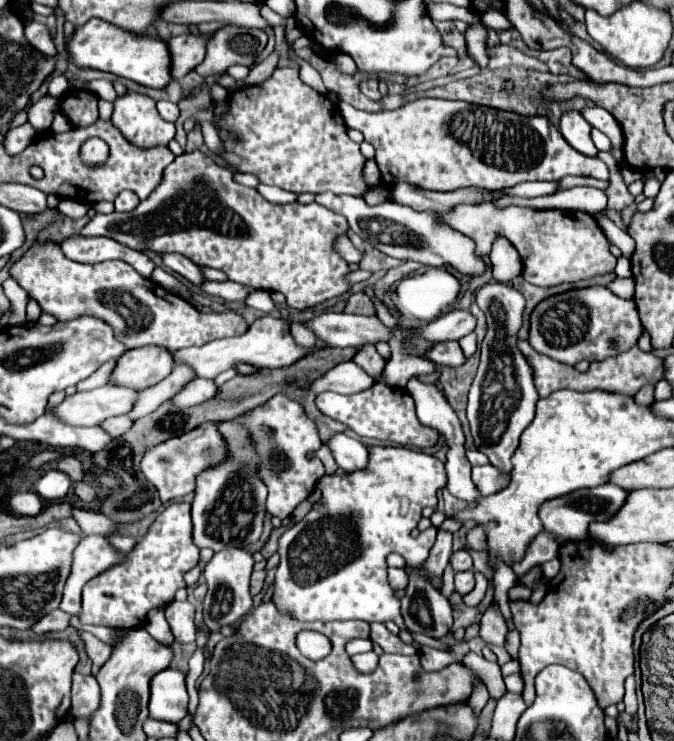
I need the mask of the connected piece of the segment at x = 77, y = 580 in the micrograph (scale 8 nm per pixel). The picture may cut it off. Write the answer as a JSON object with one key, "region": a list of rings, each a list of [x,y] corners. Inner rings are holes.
{"region":[[[100,535],[82,537],[82,541],[72,553],[72,569],[64,585],[64,597],[62,597],[60,609],[70,615],[78,615],[80,593],[84,583],[96,577],[102,569],[106,571],[108,567],[120,561],[122,561],[122,553],[114,551],[104,537]]]}

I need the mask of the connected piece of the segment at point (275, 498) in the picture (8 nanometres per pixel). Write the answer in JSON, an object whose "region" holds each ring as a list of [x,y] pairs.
{"region":[[[274,395],[270,401],[250,409],[240,417],[240,425],[248,431],[252,447],[260,459],[258,475],[268,487],[266,511],[280,519],[290,517],[296,505],[312,493],[316,481],[324,475],[322,461],[318,461],[318,457],[308,457],[310,451],[314,453],[322,447],[316,425],[304,415],[304,409],[286,395]]]}

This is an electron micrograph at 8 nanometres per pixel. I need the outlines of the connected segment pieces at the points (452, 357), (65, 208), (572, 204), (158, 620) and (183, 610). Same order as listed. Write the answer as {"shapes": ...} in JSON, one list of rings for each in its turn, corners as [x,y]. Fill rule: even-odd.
{"shapes":[[[[458,341],[438,343],[438,347],[434,347],[434,351],[430,351],[430,355],[426,355],[426,357],[438,365],[448,365],[448,367],[458,367],[466,361]]],[[[62,198],[57,209],[62,214],[72,219],[79,219],[87,214],[88,205],[86,205],[86,203],[80,203],[71,199]]],[[[572,187],[554,195],[537,198],[502,197],[494,201],[499,208],[510,205],[534,209],[562,209],[562,211],[584,211],[598,213],[606,209],[606,193],[594,187]]],[[[164,607],[158,609],[158,611],[150,611],[146,631],[148,631],[156,641],[162,641],[162,643],[172,643],[172,641],[174,641],[172,631],[170,631],[166,619],[164,619]]],[[[170,603],[166,607],[166,613],[176,613],[176,641],[180,643],[192,643],[194,641],[194,633],[196,633],[196,625],[194,625],[194,615],[196,609],[192,603]]]]}

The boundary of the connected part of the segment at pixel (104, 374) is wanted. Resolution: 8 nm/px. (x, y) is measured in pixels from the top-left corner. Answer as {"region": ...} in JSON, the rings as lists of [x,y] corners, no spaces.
{"region":[[[110,359],[110,361],[106,361],[104,365],[100,365],[88,379],[84,379],[84,381],[80,381],[78,385],[76,385],[76,389],[78,391],[86,391],[86,389],[96,389],[96,387],[102,387],[102,385],[106,385],[106,381],[108,381],[108,375],[110,375],[110,371],[114,369],[114,359]]]}

